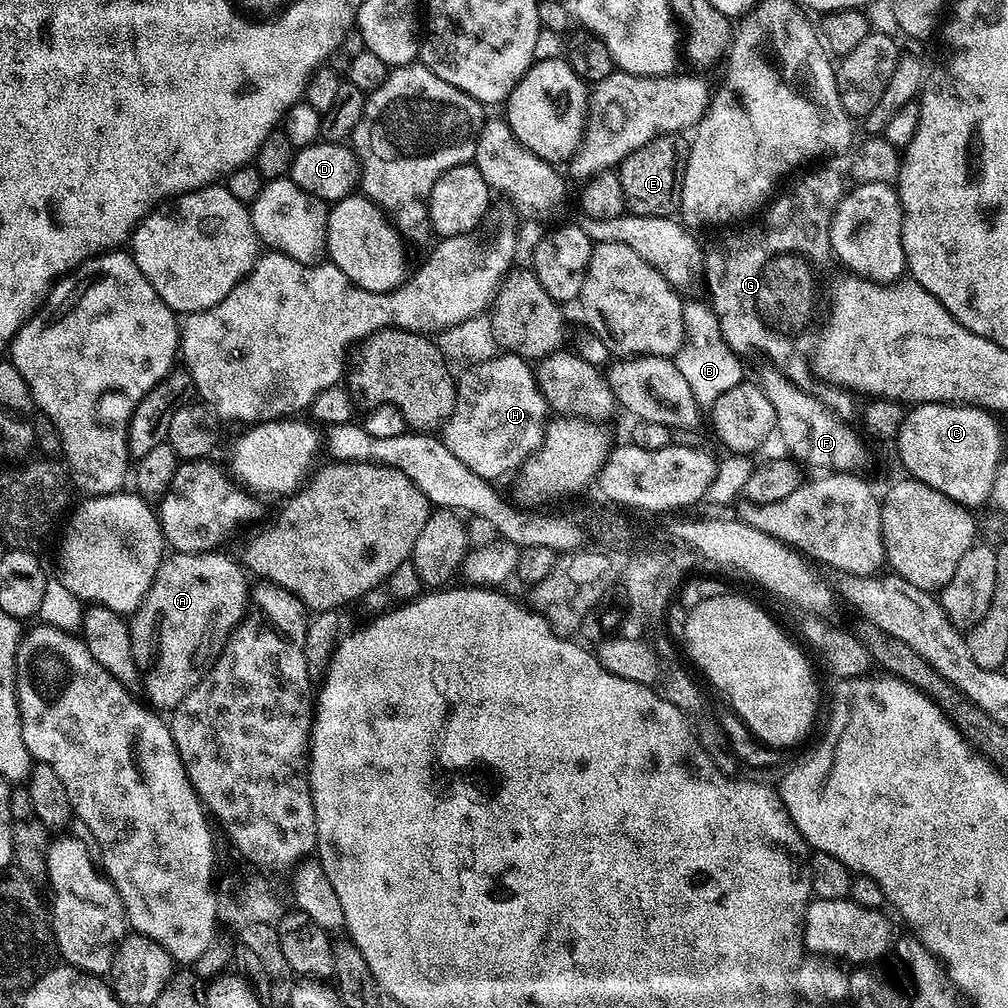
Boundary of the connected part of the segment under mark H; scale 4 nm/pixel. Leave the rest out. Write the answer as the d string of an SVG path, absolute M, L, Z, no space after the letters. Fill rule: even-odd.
M504 352L490 357L489 360L470 364L459 373L456 386L456 405L450 418L442 425L442 439L446 450L466 466L474 470L484 480L499 481L499 476L507 472L515 473L528 457L533 456L544 444L544 429L550 419L550 409L538 385L534 368L527 360Z

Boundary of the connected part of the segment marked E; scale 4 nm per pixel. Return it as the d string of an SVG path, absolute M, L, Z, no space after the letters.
M669 134L667 136L655 136L650 142L646 142L646 146L636 148L624 160L621 160L618 165L618 175L620 178L620 185L622 186L622 194L624 195L624 203L627 211L634 216L672 216L680 207L680 187L682 186L682 178L686 170L686 162L688 161L688 144L685 141L680 141L681 137L676 134Z

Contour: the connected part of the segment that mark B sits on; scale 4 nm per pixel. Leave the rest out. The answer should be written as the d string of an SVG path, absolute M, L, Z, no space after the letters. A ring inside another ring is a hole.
M707 303L684 306L684 345L674 357L678 370L682 370L682 378L690 386L696 403L701 409L708 410L730 386L738 386L745 379L744 368L740 365L741 357L733 352L731 346L722 338L722 330L715 312Z

